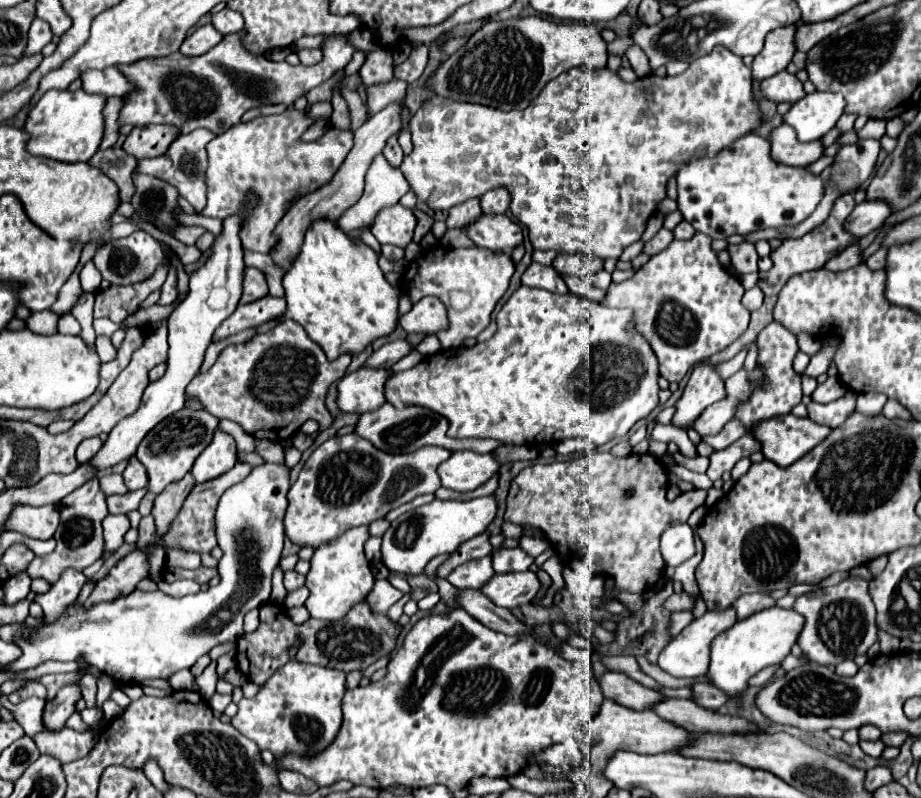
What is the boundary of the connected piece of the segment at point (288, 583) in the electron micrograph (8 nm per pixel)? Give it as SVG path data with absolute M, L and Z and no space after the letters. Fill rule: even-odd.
M294 569L292 571L286 571L284 573L284 587L288 589L288 591L294 591L294 589L298 589L298 587L302 587L304 585L304 575L300 575L300 573L296 573Z

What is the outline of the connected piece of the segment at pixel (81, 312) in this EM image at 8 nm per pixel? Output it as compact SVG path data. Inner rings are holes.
M84 293L80 303L72 309L72 315L78 319L80 327L82 327L82 335L84 339L94 347L94 339L96 339L96 333L94 333L94 327L92 327L92 311L94 311L94 295L92 293Z

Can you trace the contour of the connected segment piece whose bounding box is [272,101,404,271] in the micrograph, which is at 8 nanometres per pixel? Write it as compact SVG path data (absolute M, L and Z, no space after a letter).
M394 101L388 107L384 107L380 113L376 113L374 117L370 117L360 129L354 131L354 147L348 153L346 161L342 163L342 167L338 169L338 173L334 175L334 179L320 187L318 191L302 197L300 201L296 201L290 211L286 213L286 217L278 223L276 227L276 235L278 235L278 245L272 251L272 259L276 265L280 265L284 271L288 271L294 263L294 257L300 253L302 241L304 241L304 233L308 231L310 223L314 223L316 219L328 219L328 221L336 221L340 219L340 215L350 209L364 191L364 175L372 163L372 159L382 153L382 149L386 147L386 141L402 131L402 109L404 109L404 101Z

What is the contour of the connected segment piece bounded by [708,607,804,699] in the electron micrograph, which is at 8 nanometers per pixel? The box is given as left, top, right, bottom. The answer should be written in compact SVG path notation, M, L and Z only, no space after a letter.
M780 607L764 609L752 615L752 619L742 619L734 623L730 629L720 633L712 641L712 661L708 677L716 687L728 693L730 699L740 699L752 675L756 675L764 667L784 661L784 657L790 653L800 635L800 627L804 627L804 617L792 609L780 609Z

